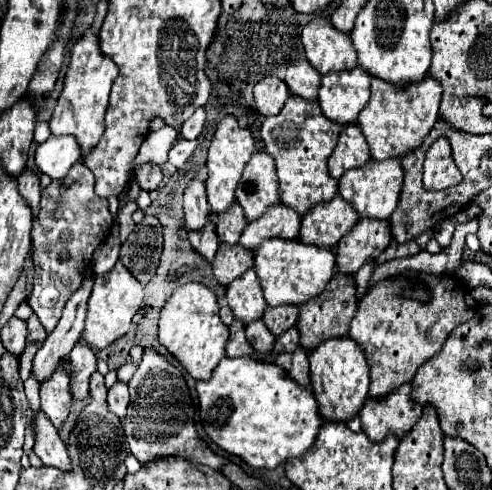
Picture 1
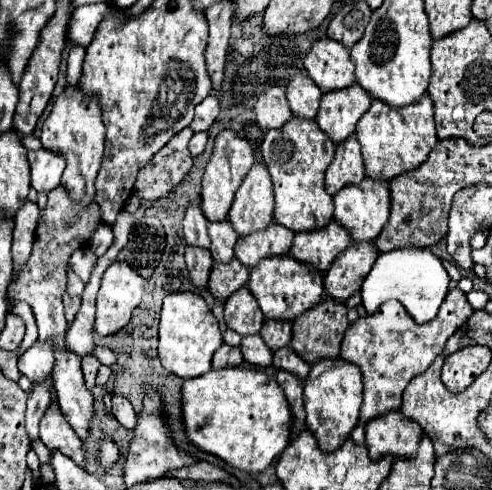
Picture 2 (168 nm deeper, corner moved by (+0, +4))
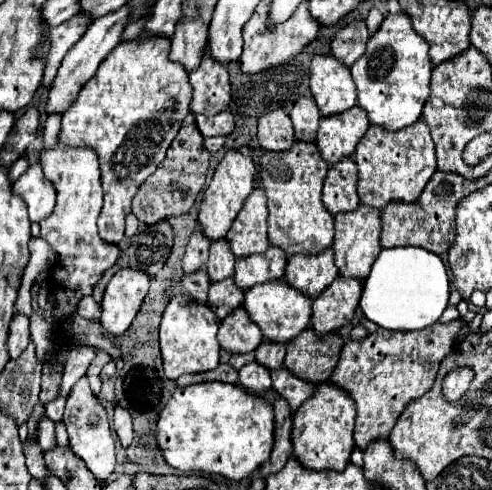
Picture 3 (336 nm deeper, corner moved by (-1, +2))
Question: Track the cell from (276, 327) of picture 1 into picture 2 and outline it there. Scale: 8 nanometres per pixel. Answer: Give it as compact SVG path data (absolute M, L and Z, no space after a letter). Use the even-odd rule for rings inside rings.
M267 319L259 331L263 335L263 341L275 351L291 341L291 321L279 321L279 319Z

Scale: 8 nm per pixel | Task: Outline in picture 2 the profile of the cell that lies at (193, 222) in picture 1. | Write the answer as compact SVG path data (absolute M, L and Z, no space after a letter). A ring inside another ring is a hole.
M189 205L189 209L185 211L183 217L183 231L185 231L185 241L189 245L197 245L197 247L207 247L209 235L207 235L207 223L209 219L203 215L203 209L199 205Z

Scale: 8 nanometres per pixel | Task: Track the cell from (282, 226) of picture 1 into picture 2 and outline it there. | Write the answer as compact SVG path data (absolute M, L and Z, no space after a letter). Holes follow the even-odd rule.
M273 221L257 233L249 233L245 237L239 237L239 241L235 245L235 257L243 265L253 267L261 257L285 255L291 249L293 235L295 233L291 229Z

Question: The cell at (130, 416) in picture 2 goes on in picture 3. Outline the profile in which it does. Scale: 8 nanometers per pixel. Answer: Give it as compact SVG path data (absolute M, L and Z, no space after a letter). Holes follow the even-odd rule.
M116 407L114 411L114 431L120 439L120 445L126 449L132 443L132 419L130 413L124 411L122 407Z

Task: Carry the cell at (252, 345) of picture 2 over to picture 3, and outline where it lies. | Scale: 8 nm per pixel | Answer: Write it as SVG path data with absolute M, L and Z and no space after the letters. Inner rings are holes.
M256 361L242 367L238 373L238 383L252 395L264 395L270 389L270 371L264 371Z

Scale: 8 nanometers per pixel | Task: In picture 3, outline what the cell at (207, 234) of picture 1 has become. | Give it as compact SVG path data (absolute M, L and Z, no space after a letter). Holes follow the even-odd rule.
M196 271L196 275L188 275L186 279L182 279L182 287L190 293L190 297L198 303L206 303L208 299L208 275L204 275L204 271Z

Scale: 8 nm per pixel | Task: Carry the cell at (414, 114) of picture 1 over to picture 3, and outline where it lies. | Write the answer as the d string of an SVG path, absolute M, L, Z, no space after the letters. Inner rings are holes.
M422 119L412 127L404 127L404 131L396 131L396 135L388 135L388 131L380 131L378 127L368 127L366 135L354 151L354 161L358 165L360 205L382 211L392 201L414 203L436 171L434 153L436 151L428 125Z

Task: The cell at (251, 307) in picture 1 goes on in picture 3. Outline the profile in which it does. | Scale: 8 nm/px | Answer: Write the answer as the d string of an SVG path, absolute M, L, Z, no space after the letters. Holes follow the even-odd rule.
M240 307L232 315L228 315L228 319L220 321L218 343L228 353L250 353L262 343L260 327L252 325L248 315L244 315L244 309Z

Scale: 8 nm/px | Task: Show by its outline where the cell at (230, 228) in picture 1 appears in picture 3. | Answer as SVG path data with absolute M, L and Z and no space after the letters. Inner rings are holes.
M224 239L214 241L210 245L210 259L208 259L208 267L206 273L210 277L212 283L228 279L234 275L234 261L232 259L232 251L228 251L228 243Z

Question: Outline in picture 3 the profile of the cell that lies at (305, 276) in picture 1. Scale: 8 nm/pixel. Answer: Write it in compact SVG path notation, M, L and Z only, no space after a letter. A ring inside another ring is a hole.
M282 279L276 283L262 283L260 287L252 287L252 291L246 293L244 309L252 323L256 323L262 331L264 341L272 343L288 343L292 341L300 331L304 331L310 325L312 317L312 299L304 293L288 287Z

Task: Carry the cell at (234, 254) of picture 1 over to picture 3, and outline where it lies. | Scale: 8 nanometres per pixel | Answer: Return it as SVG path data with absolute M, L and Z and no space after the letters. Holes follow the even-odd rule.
M226 279L210 285L208 307L214 311L218 319L224 319L226 315L230 315L234 309L242 305L242 301L244 301L244 293L240 291L240 287L236 287L234 279Z

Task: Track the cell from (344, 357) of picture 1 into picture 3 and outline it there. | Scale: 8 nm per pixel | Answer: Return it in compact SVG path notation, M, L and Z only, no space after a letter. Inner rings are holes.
M330 381L316 385L316 395L294 415L290 433L292 457L310 471L344 471L350 463L350 453L354 451L354 415L356 405L346 391L340 391L340 387L334 387Z

